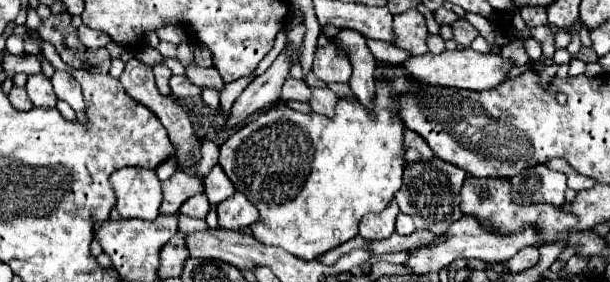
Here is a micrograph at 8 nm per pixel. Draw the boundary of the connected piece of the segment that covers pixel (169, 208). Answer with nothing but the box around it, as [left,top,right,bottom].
[160,172,204,216]

